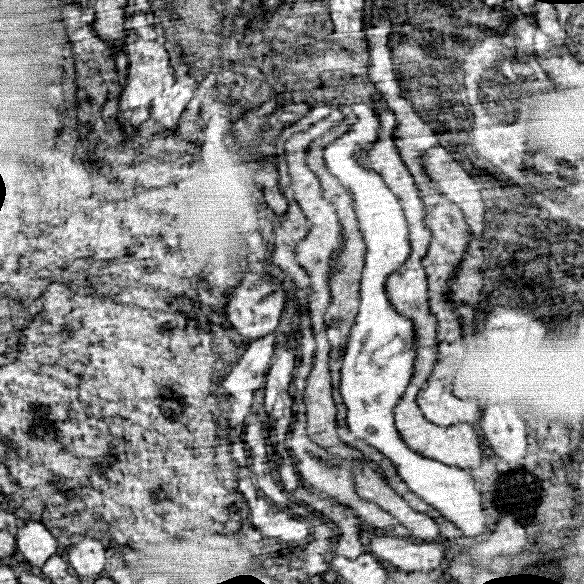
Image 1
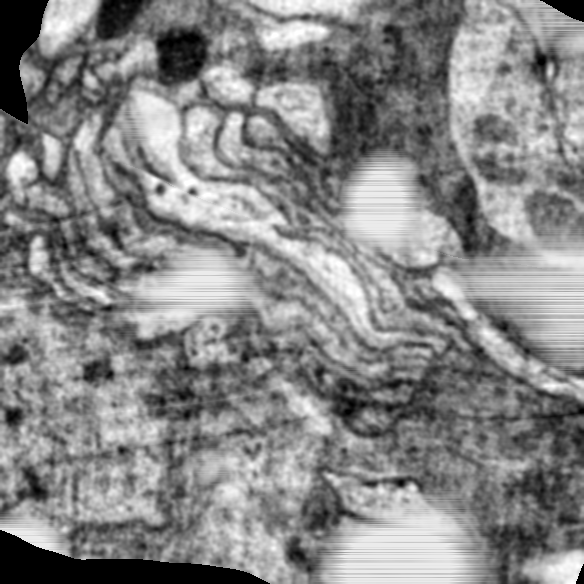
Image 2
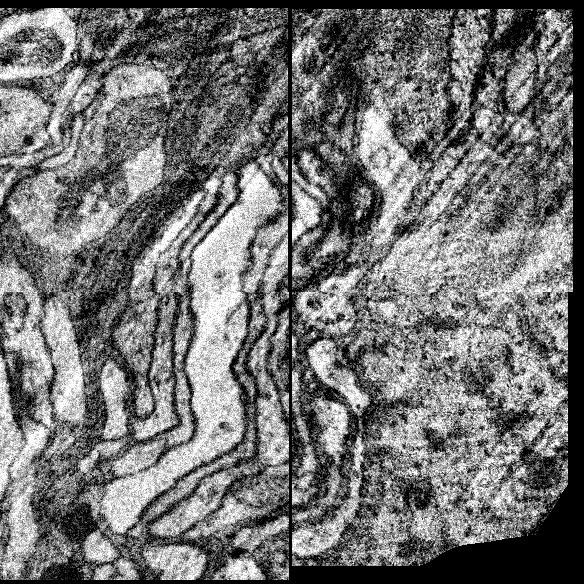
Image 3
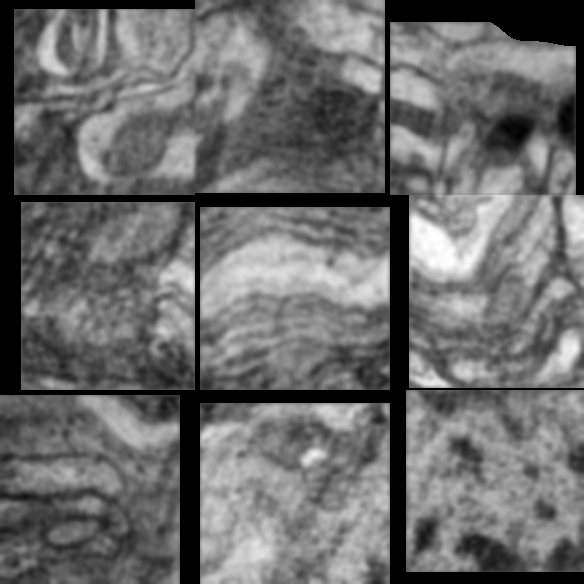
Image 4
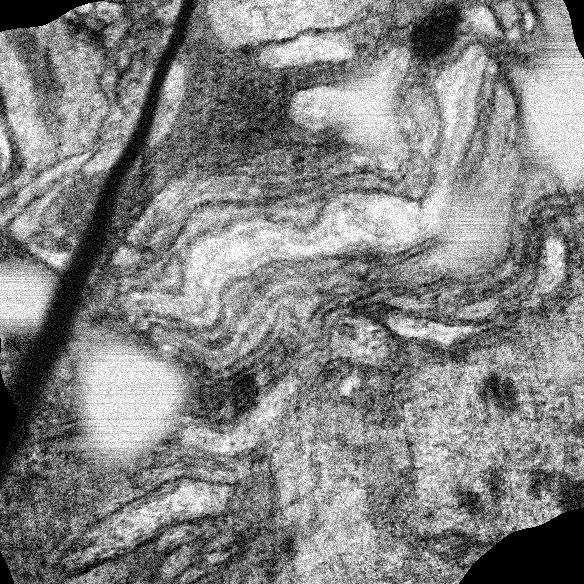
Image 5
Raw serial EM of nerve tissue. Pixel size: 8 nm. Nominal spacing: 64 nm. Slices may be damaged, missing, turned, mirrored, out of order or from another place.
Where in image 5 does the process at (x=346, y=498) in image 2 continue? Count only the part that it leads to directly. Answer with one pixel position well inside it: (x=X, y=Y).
(x=174, y=502)

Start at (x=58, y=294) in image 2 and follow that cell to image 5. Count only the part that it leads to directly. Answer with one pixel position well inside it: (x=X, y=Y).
(x=554, y=265)

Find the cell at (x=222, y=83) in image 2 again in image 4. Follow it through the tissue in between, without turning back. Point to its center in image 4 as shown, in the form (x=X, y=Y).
(x=455, y=146)

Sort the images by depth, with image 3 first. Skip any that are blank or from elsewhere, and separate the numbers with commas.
3, 4, 5, 1, 2

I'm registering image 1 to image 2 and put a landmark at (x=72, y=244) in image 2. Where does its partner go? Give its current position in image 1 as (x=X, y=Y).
(x=302, y=498)

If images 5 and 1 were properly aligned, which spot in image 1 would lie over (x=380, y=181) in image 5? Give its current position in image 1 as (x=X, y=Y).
(x=426, y=378)

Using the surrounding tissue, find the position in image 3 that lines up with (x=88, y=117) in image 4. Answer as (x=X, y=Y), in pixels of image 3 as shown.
(x=111, y=72)

